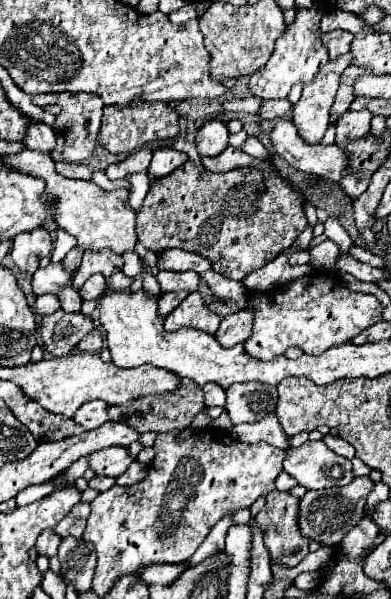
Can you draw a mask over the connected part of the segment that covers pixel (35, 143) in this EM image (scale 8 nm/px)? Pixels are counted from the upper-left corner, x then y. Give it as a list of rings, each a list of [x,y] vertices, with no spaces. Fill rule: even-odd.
[[[33,124],[29,126],[29,134],[25,136],[25,146],[29,150],[37,150],[37,152],[51,152],[51,148],[55,148],[55,130],[49,128],[47,124]]]

